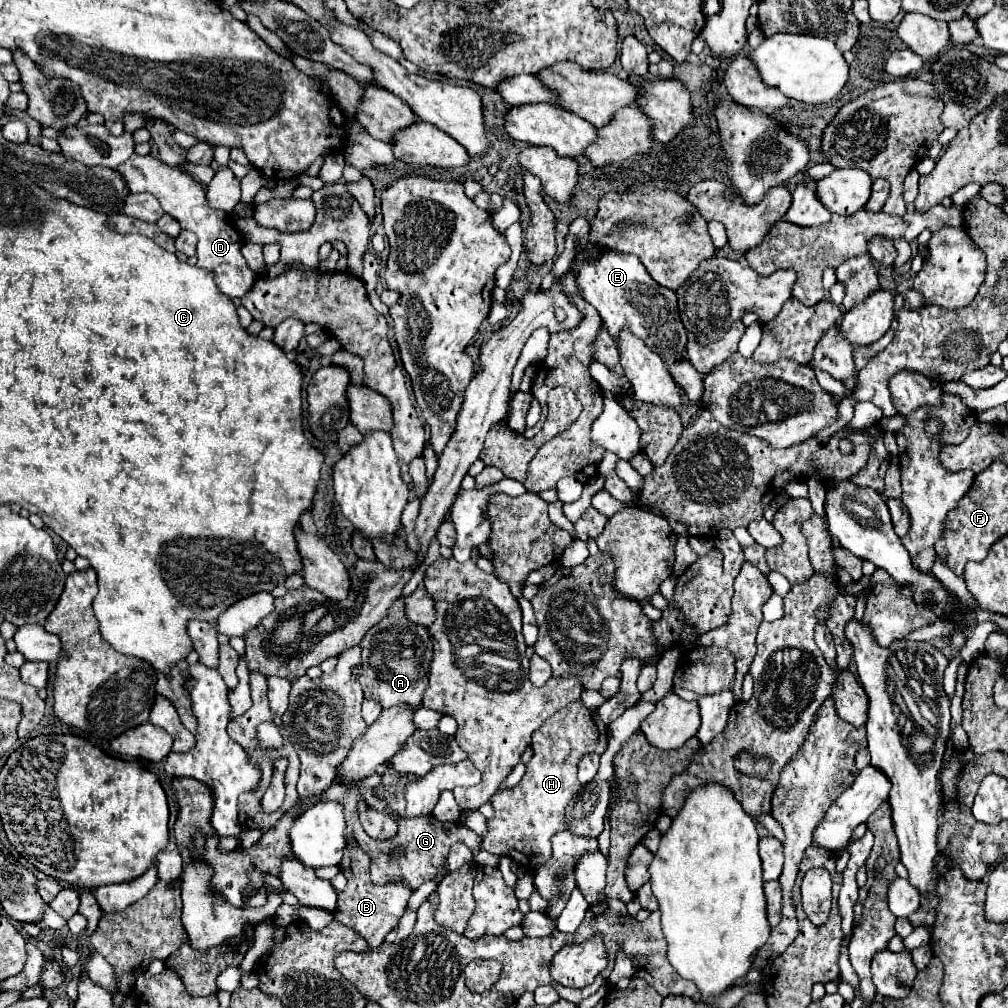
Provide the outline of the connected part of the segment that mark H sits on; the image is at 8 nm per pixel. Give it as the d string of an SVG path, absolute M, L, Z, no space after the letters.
M573 701L549 717L533 733L533 757L527 763L523 779L511 787L497 791L491 799L495 817L487 821L489 833L483 837L481 849L511 857L523 869L535 871L551 857L551 837L565 831L565 807L581 787L577 779L577 763L587 753L603 753L607 749L607 731L599 723L597 713Z

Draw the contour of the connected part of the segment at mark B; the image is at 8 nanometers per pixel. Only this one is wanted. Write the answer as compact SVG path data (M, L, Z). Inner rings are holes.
M363 853L353 855L351 875L347 877L345 891L339 893L337 909L335 909L333 915L339 923L359 931L367 939L371 949L375 949L385 941L385 935L397 925L397 921L401 919L401 913L405 913L407 901L409 901L413 891L403 883L387 883L387 885L381 885L381 887L373 887L371 879L369 879L369 861L371 859Z

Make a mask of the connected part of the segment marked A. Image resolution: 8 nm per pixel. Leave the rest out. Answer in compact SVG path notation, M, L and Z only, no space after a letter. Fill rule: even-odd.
M397 599L387 617L379 621L361 641L361 677L365 699L379 701L385 709L395 705L409 705L413 711L421 707L425 689L429 687L429 665L433 661L433 647L427 627L407 619L405 601Z

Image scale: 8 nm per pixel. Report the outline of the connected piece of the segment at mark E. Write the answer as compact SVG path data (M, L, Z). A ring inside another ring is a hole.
M605 251L595 261L583 261L577 255L571 269L577 271L577 285L583 291L583 299L599 311L603 325L613 339L619 339L621 331L629 329L635 337L643 339L651 351L661 355L665 365L673 365L683 359L687 329L677 309L677 295L675 291L657 285L635 255Z

